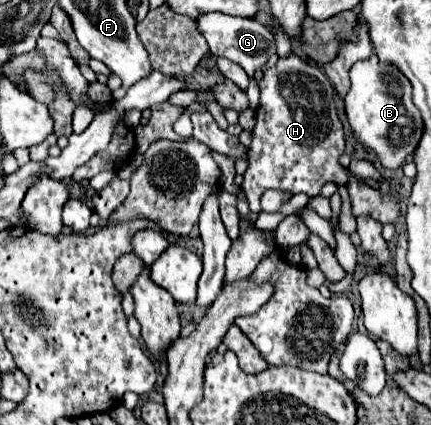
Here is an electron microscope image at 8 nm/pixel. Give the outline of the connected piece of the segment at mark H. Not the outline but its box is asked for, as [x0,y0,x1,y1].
[241,54,349,212]

